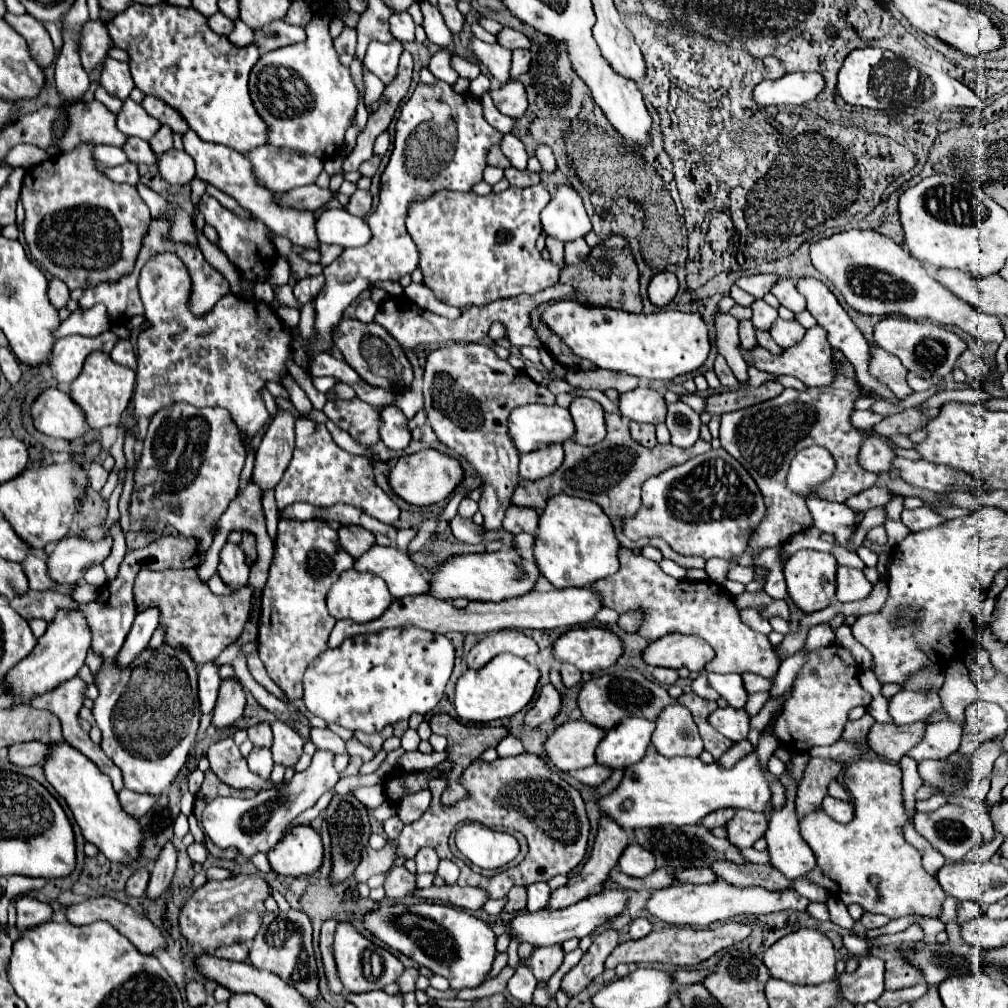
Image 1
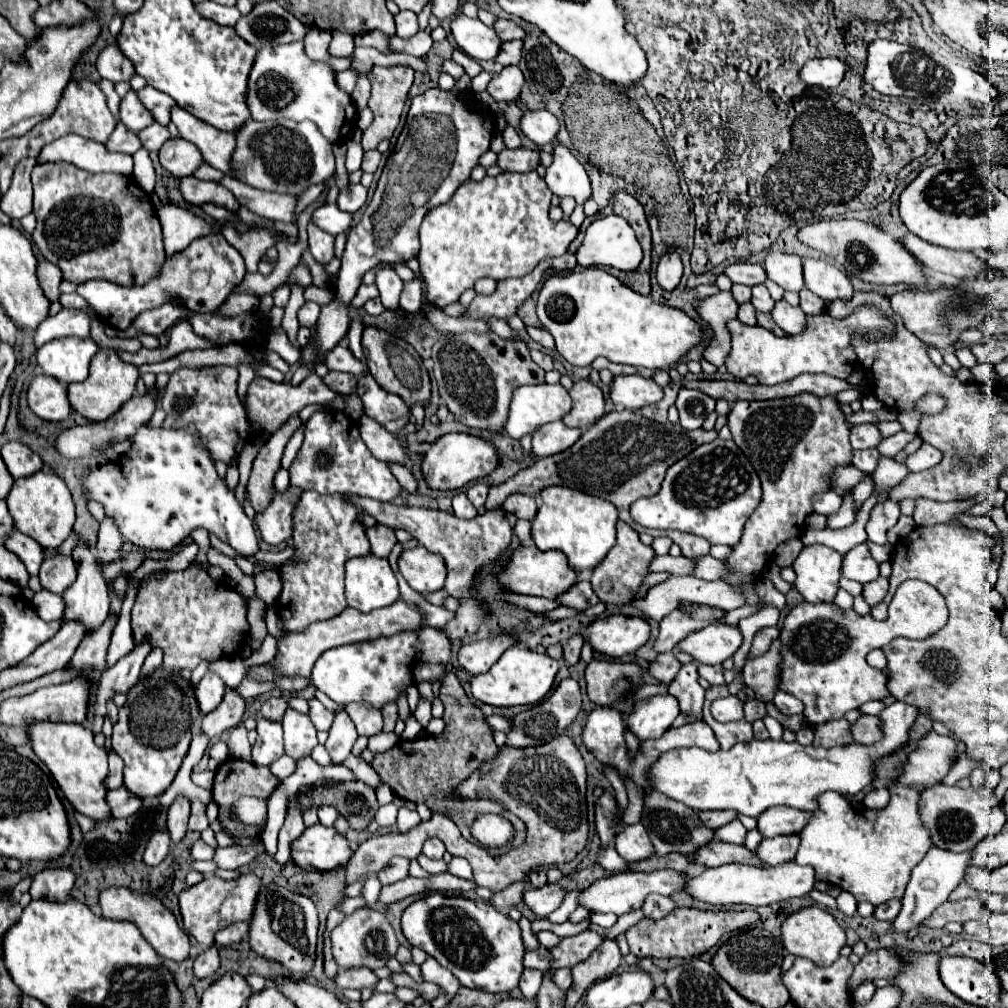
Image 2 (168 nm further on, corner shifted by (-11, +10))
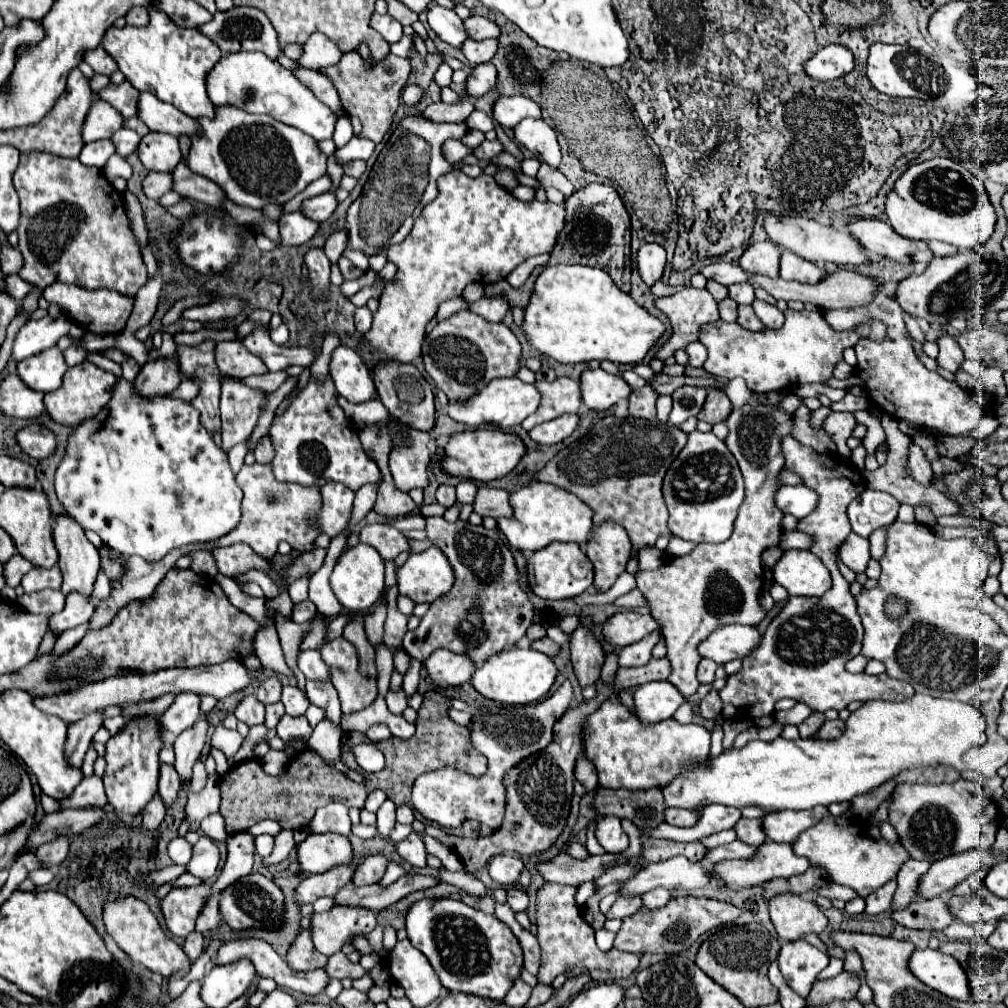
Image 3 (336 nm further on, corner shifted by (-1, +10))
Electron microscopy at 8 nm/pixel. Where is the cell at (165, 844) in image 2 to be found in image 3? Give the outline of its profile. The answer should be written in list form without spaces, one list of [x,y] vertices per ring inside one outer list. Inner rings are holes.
[[[153,796],[153,800],[149,800],[149,804],[143,808],[143,828],[155,832],[159,828],[159,824],[165,818],[165,802],[161,800],[161,796]]]

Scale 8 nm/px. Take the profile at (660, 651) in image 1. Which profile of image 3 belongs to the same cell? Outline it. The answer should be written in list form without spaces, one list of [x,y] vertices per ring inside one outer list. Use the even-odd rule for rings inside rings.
[[[723,626],[717,628],[705,642],[699,646],[699,654],[703,658],[711,658],[717,664],[725,664],[729,660],[745,658],[757,644],[761,642],[761,634],[755,626]]]

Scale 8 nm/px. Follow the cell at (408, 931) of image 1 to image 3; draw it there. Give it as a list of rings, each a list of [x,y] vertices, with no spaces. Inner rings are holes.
[[[431,898],[413,904],[405,920],[411,944],[425,954],[441,984],[451,992],[467,992],[489,1000],[503,1000],[523,970],[519,940],[507,924],[487,916],[461,900]]]

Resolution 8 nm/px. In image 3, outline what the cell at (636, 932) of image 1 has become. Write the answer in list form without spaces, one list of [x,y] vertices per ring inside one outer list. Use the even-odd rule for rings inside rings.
[[[653,888],[653,890],[649,890],[649,892],[643,894],[643,906],[645,906],[645,908],[649,908],[649,904],[661,908],[661,906],[665,906],[669,900],[671,900],[671,892],[669,892],[667,888]]]

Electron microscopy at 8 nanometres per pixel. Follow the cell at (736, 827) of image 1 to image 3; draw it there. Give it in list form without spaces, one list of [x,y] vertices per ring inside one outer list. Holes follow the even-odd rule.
[[[827,808],[811,810],[781,810],[763,818],[763,830],[773,842],[795,842],[801,832],[829,816]]]

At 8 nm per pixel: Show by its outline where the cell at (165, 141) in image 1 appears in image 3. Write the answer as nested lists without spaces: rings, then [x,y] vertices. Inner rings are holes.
[[[121,128],[121,130],[117,130],[111,136],[111,142],[115,146],[115,152],[119,156],[123,156],[123,158],[129,156],[129,154],[133,154],[137,150],[139,140],[141,140],[141,136],[137,132],[133,132],[133,130],[127,130],[127,128]]]

